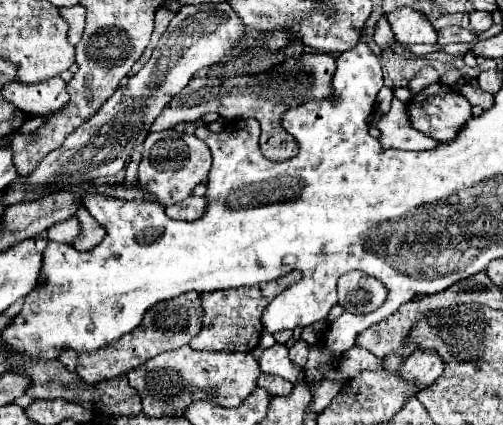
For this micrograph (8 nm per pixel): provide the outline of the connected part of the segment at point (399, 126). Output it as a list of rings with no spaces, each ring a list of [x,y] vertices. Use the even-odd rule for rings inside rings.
[[[392,99],[392,107],[388,113],[380,115],[378,119],[380,129],[380,143],[384,149],[410,149],[410,151],[430,151],[434,147],[440,147],[442,143],[422,135],[422,131],[414,129],[408,117],[408,103]]]

